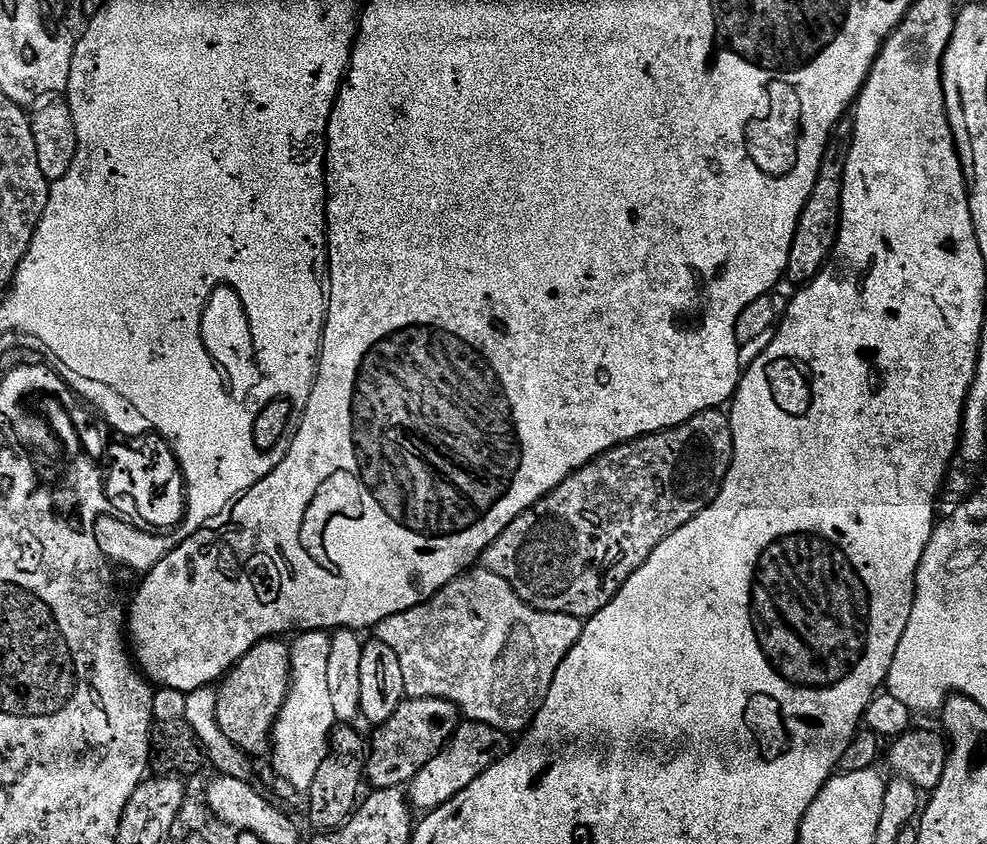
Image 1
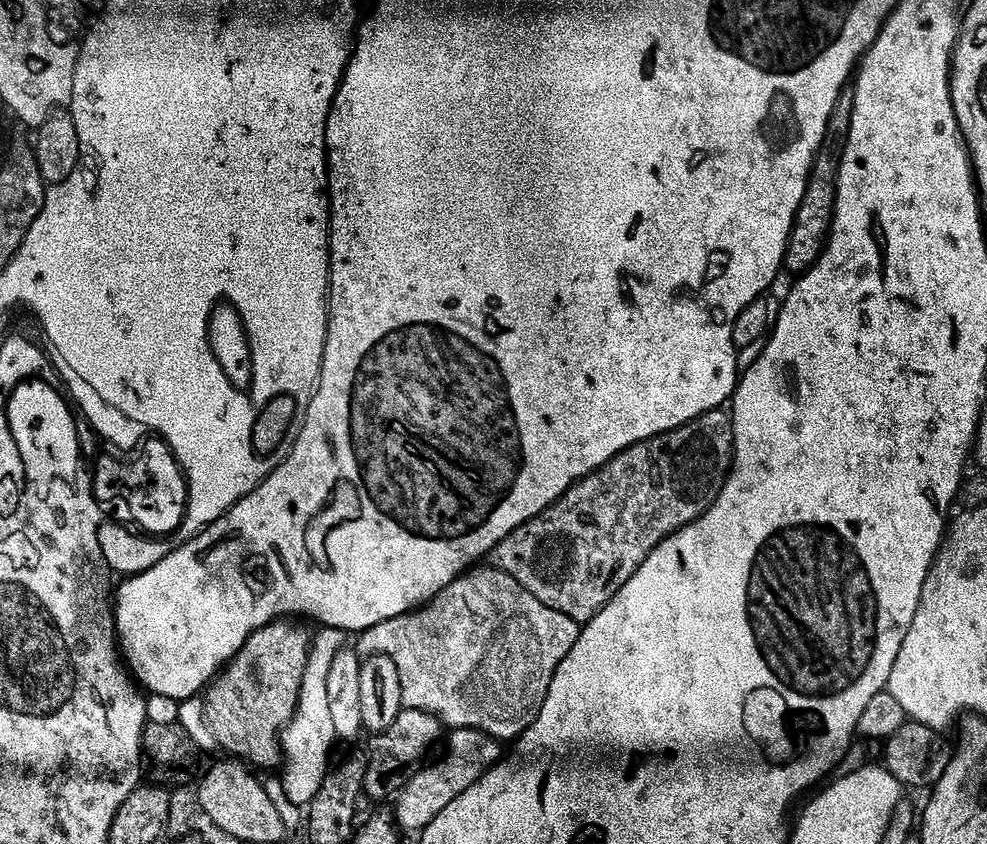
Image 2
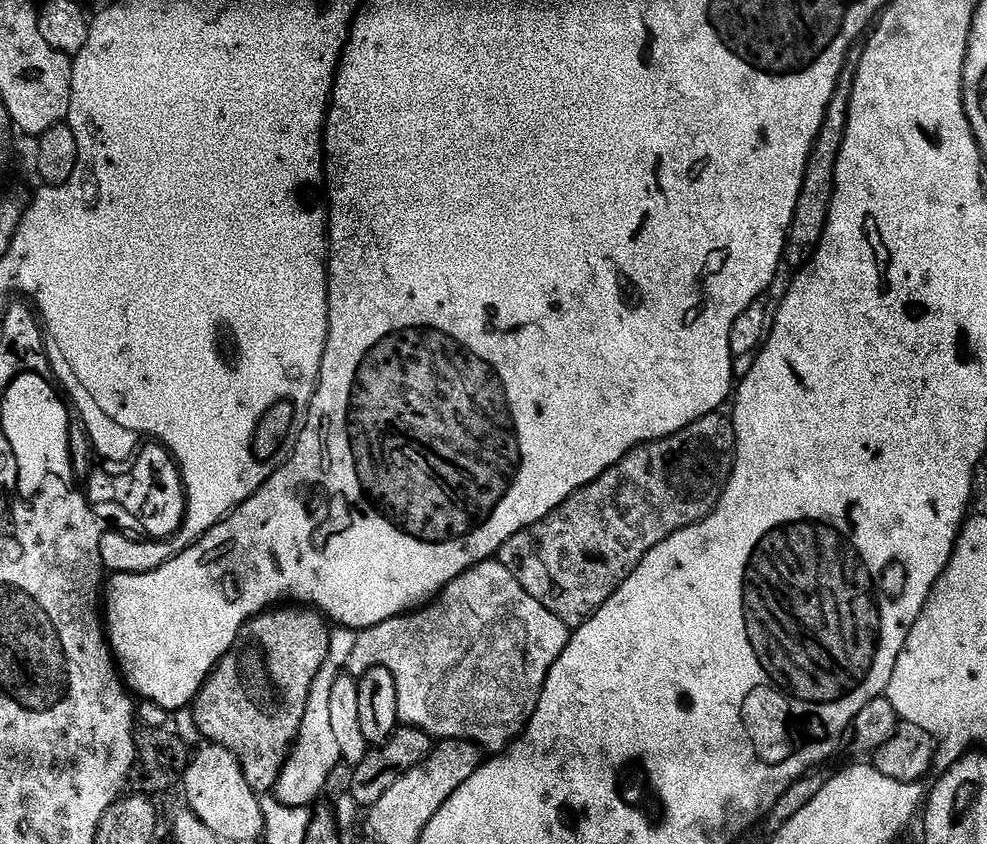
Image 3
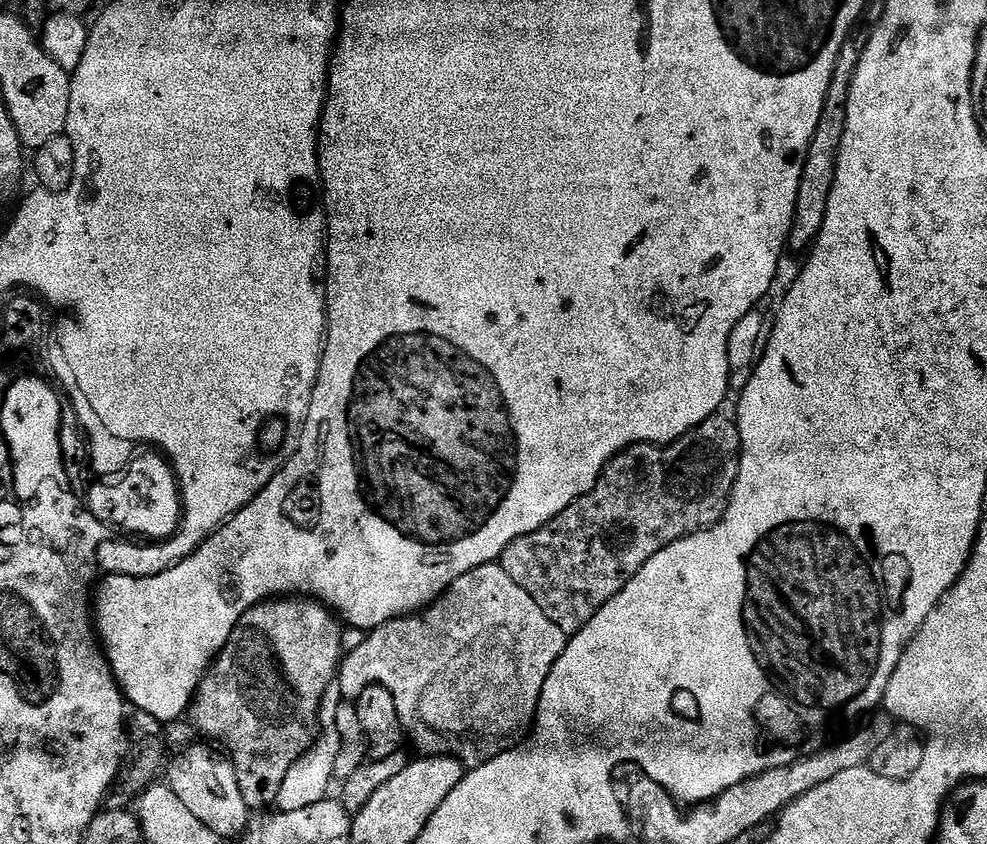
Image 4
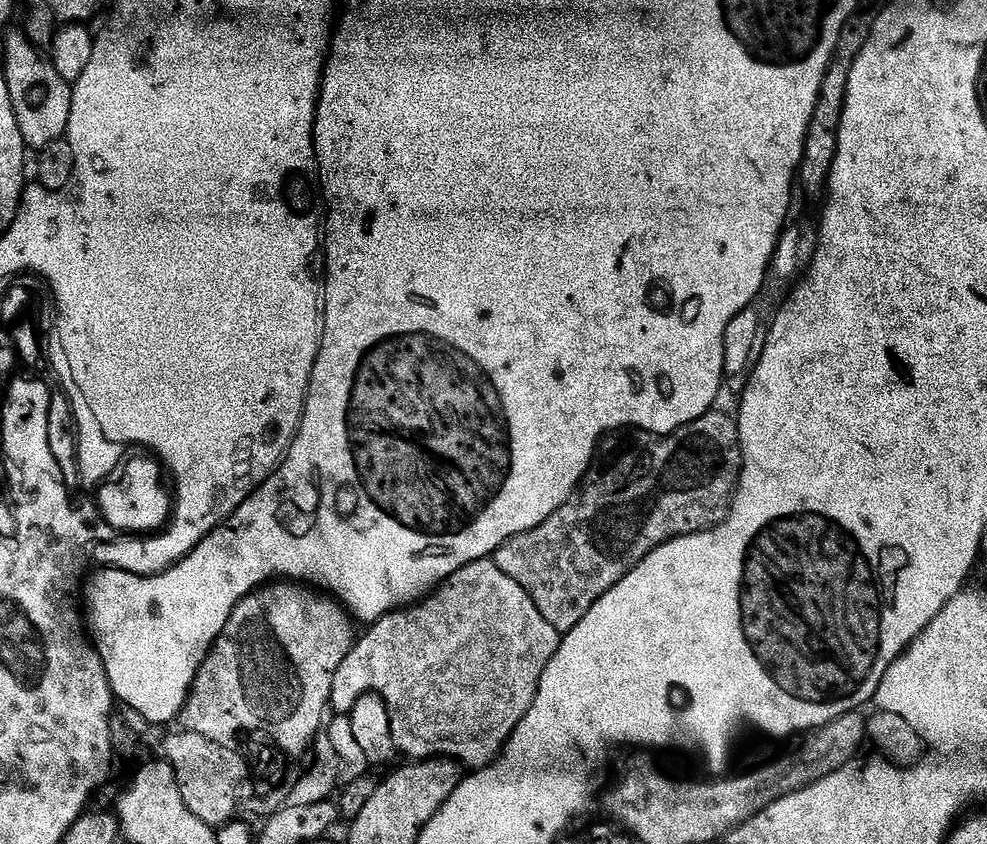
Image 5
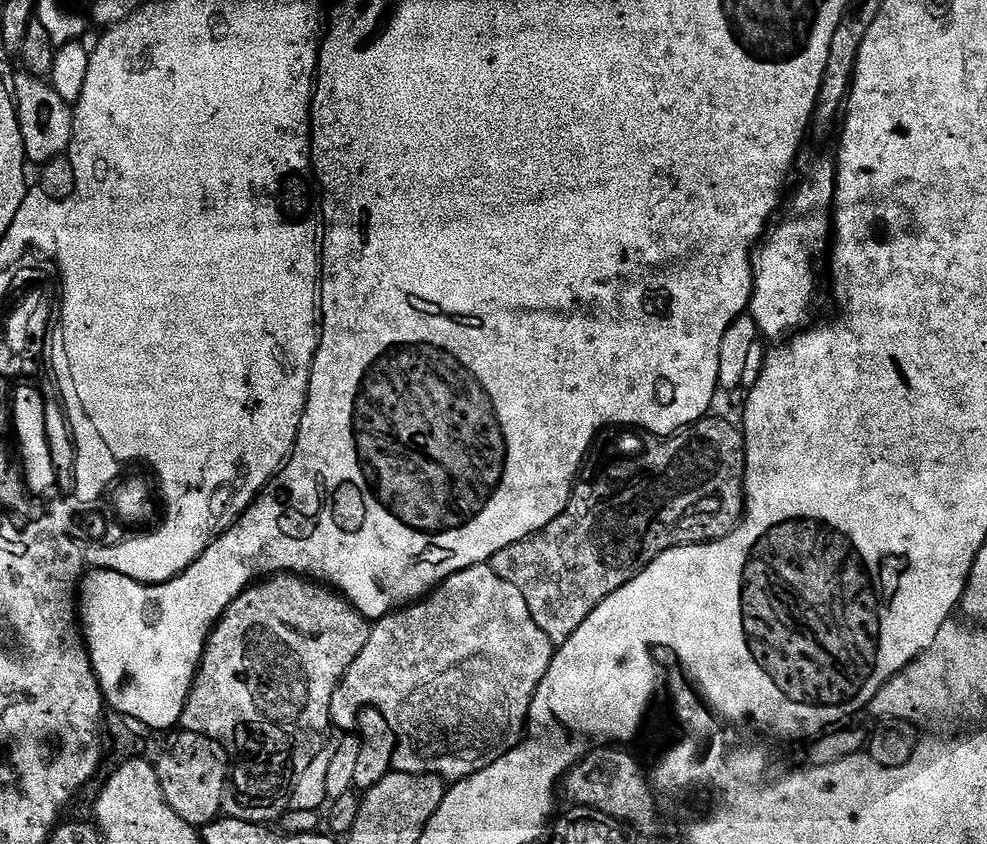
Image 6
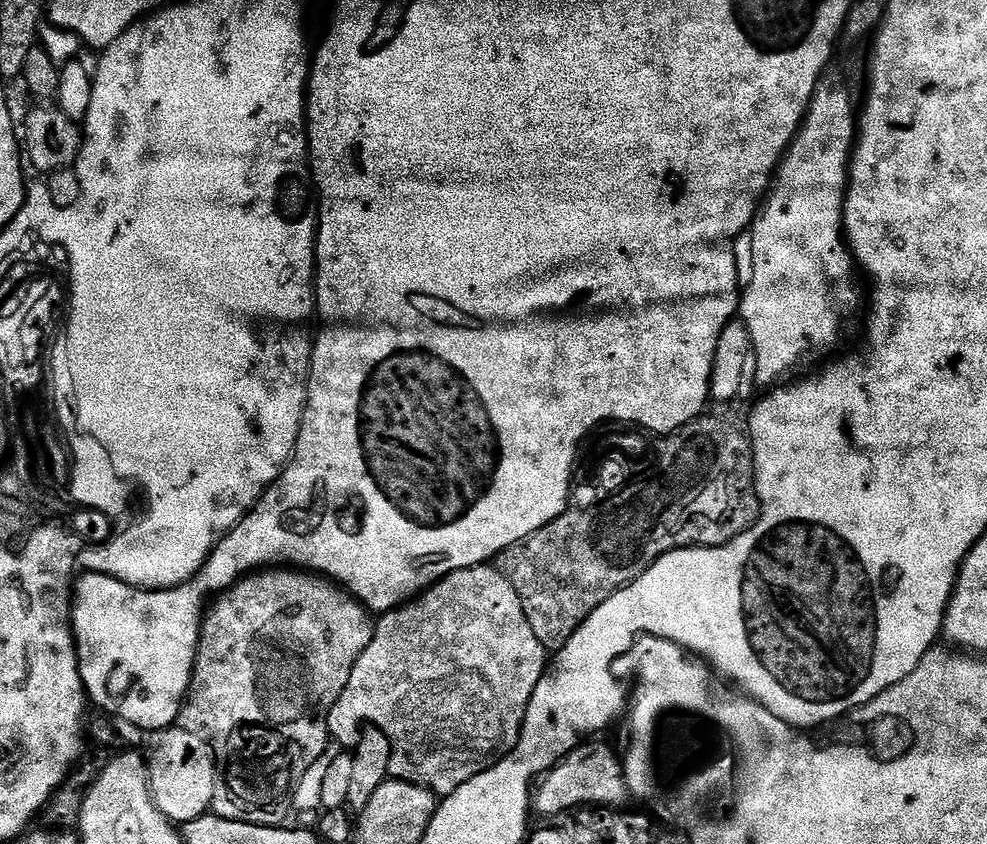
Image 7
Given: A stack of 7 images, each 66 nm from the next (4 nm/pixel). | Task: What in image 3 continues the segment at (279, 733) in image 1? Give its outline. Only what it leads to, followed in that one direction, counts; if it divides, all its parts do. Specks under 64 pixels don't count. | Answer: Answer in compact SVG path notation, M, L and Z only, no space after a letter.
M336 626L331 629L330 650L326 654L326 662L322 662L322 670L318 670L318 678L314 678L314 686L310 690L306 714L302 718L294 751L284 763L274 789L274 796L286 806L307 808L315 805L315 800L323 794L332 771L338 766L341 767L338 742L334 739L334 725L330 722L330 693L334 691L334 682L338 682L338 678L348 667L350 654L354 654L357 635L355 628Z

